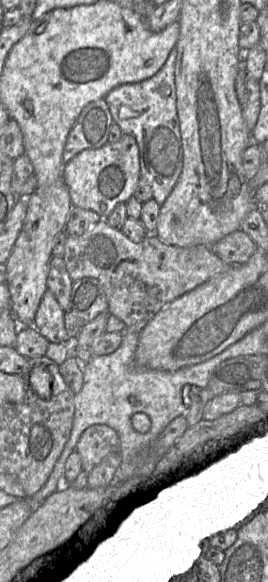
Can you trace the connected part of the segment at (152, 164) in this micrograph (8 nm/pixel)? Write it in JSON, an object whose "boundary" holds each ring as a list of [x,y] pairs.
{"boundary":[[[175,46],[155,75],[140,82],[121,84],[104,96],[113,121],[123,134],[132,135],[136,139],[140,177],[151,186],[153,199],[160,206],[164,204],[176,185],[183,167],[182,139],[176,106],[176,56]]]}

